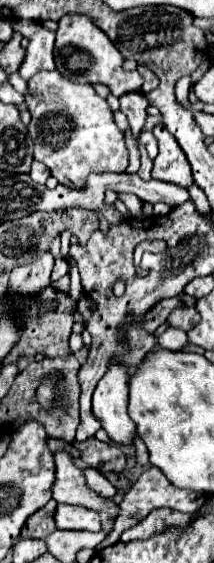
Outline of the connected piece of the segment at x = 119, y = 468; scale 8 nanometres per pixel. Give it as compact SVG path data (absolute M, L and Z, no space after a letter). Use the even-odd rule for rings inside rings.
M92 437L86 441L74 441L72 445L88 467L96 467L102 473L122 473L126 469L126 457L114 443L102 443Z

